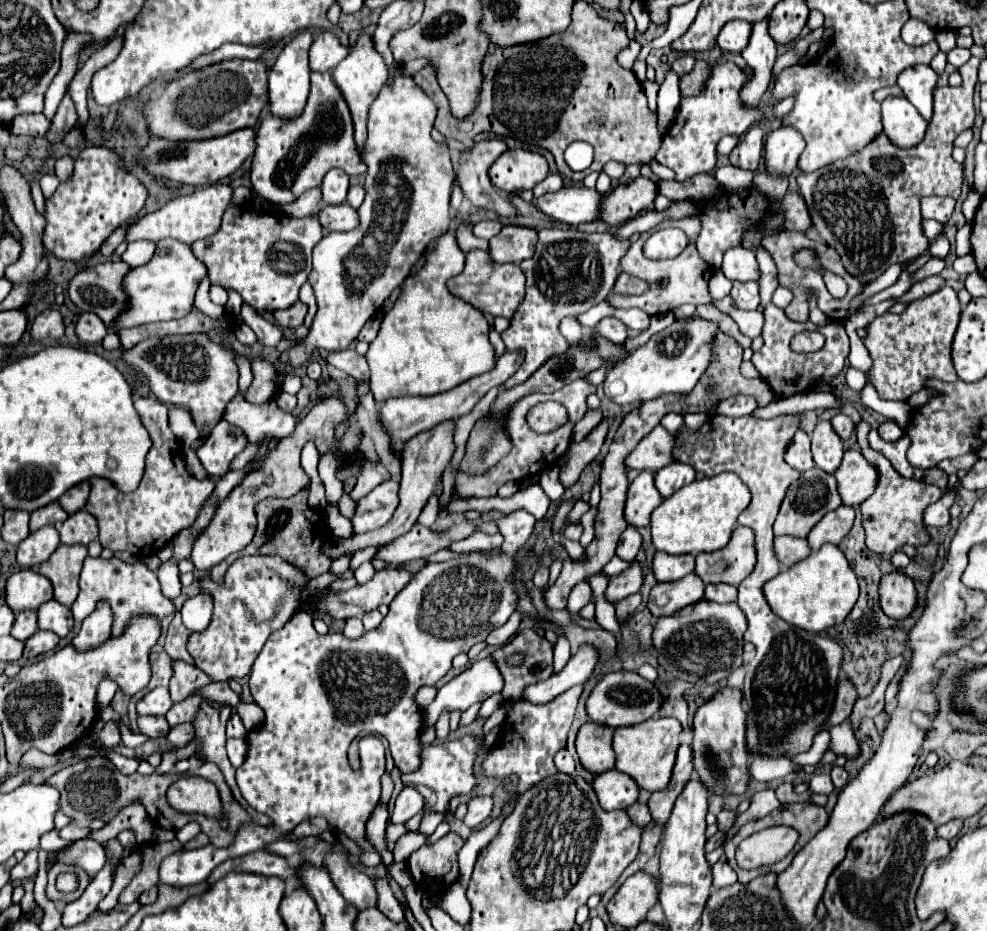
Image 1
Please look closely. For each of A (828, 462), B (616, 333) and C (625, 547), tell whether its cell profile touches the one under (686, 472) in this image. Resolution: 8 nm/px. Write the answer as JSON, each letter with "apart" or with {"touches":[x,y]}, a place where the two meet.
{"A":"apart","B":"apart","C":"apart"}

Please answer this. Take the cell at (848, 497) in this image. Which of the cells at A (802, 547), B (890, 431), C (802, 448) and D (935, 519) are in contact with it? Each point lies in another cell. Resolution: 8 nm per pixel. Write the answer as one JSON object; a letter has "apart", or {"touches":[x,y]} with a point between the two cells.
{"A":"apart","B":"apart","C":"apart","D":"apart"}

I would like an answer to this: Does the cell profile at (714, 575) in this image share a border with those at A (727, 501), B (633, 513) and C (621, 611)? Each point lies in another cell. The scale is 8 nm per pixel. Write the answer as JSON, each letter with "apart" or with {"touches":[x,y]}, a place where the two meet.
{"A":{"touches":[721,547]},"B":"apart","C":"apart"}

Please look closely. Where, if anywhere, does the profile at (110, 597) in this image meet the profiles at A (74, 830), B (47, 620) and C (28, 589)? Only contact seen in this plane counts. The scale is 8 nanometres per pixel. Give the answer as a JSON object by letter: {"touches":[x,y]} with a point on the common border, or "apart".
{"A":"apart","B":{"touches":[71,614]},"C":"apart"}

